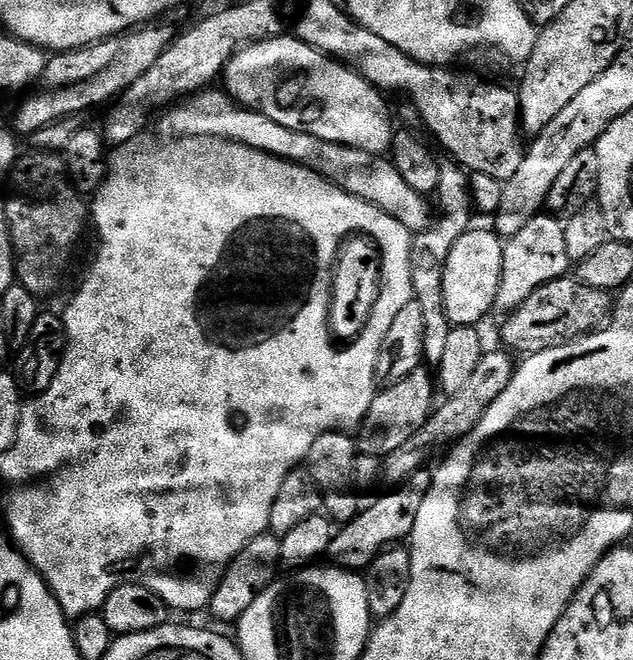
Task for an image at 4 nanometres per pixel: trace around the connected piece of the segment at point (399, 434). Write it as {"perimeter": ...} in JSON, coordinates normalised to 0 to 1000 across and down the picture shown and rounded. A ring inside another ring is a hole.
{"perimeter":[[[667,555],[654,561],[654,567],[635,573],[635,579],[627,579],[624,585],[596,592],[585,609],[585,621],[578,621],[575,635],[566,644],[566,679],[573,689],[605,694],[622,688],[622,682],[635,682],[635,676],[641,676],[641,670],[648,670],[648,664],[654,664],[654,658],[673,645],[692,602],[684,565],[681,570],[675,561],[675,556]]]}

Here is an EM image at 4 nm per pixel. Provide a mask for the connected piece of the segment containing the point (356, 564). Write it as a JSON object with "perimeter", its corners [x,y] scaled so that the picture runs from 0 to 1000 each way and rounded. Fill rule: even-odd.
{"perimeter":[[[676,712],[657,715],[637,733],[613,742],[608,752],[600,752],[588,765],[577,768],[556,789],[542,795],[526,811],[515,838],[517,847],[529,859],[547,867],[573,868],[611,830],[630,826],[649,814],[654,791],[660,791],[660,773],[667,773],[667,761],[682,735],[684,717]]]}

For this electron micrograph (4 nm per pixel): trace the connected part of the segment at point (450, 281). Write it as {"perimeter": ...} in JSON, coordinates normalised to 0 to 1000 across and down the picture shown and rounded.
{"perimeter":[[[747,344],[717,367],[711,391],[705,391],[705,415],[698,415],[698,452],[705,482],[722,497],[763,492],[771,477],[779,477],[787,433],[793,421],[793,391],[798,365],[782,350]]]}

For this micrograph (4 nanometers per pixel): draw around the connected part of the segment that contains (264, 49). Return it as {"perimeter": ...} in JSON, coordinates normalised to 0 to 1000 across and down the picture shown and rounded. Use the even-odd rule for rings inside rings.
{"perimeter":[[[450,52],[430,61],[415,61],[381,73],[368,85],[351,111],[351,127],[359,144],[374,158],[398,164],[403,170],[420,173],[433,185],[452,191],[452,197],[471,197],[477,203],[496,203],[515,215],[545,218],[566,227],[607,233],[619,223],[619,176],[613,171],[608,141],[578,124],[562,109],[555,109],[545,97],[512,83],[501,73],[479,67],[466,53]]]}

